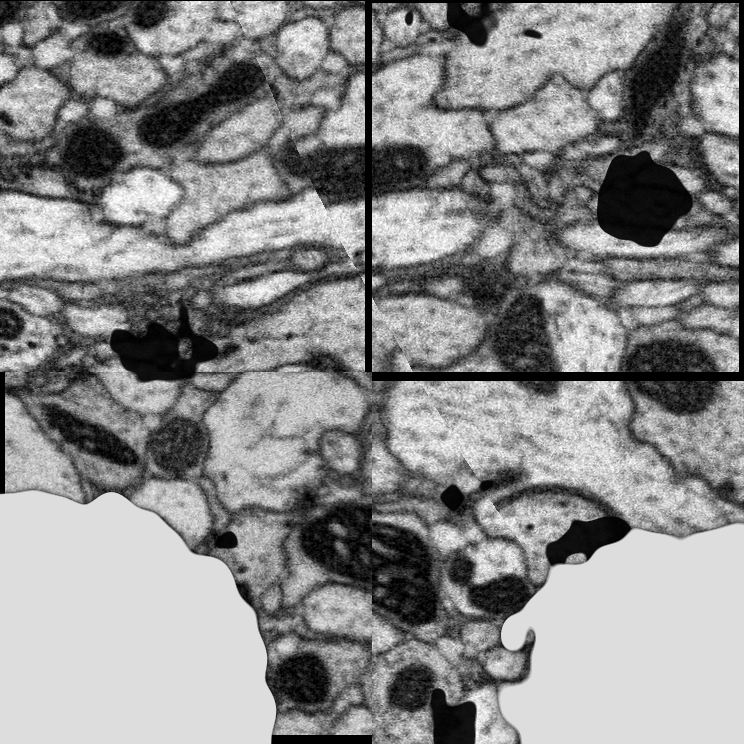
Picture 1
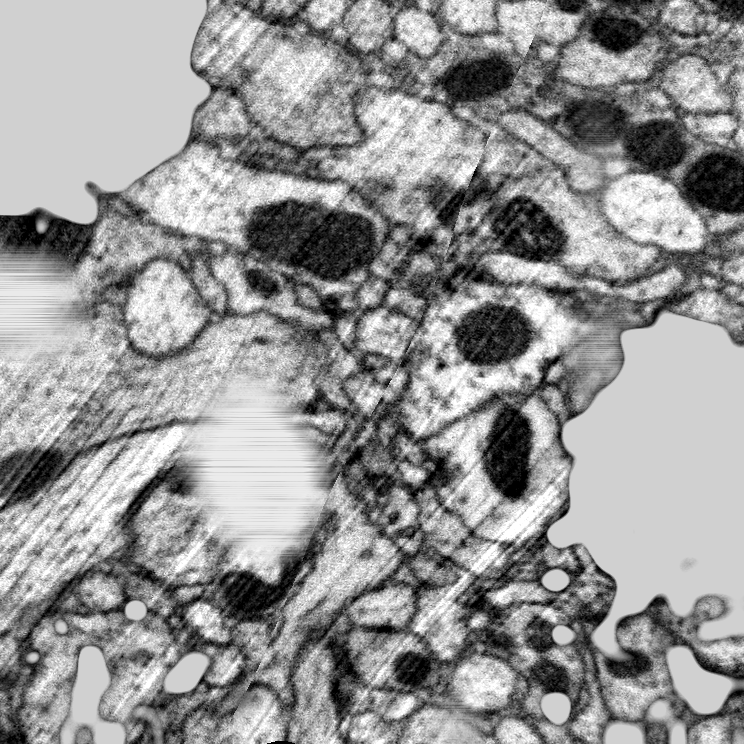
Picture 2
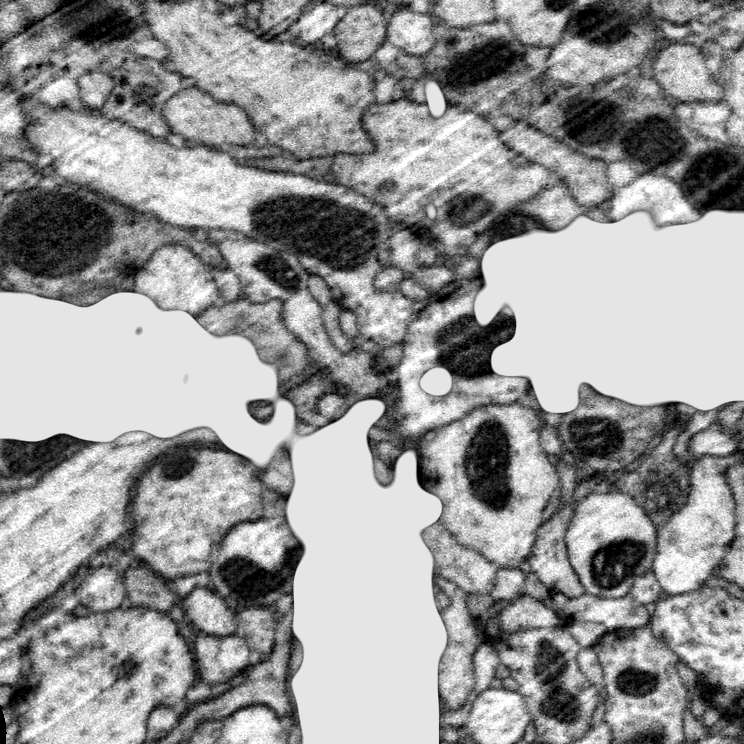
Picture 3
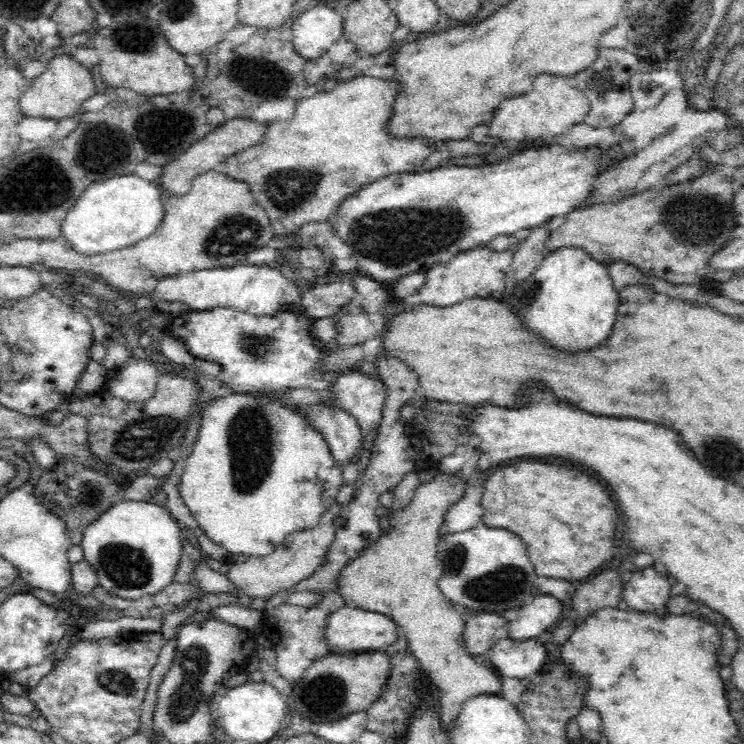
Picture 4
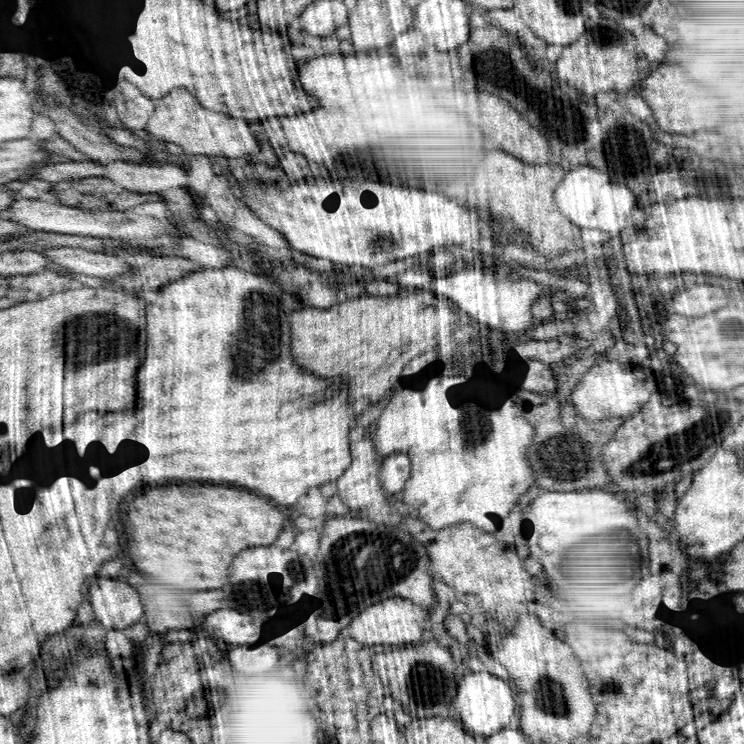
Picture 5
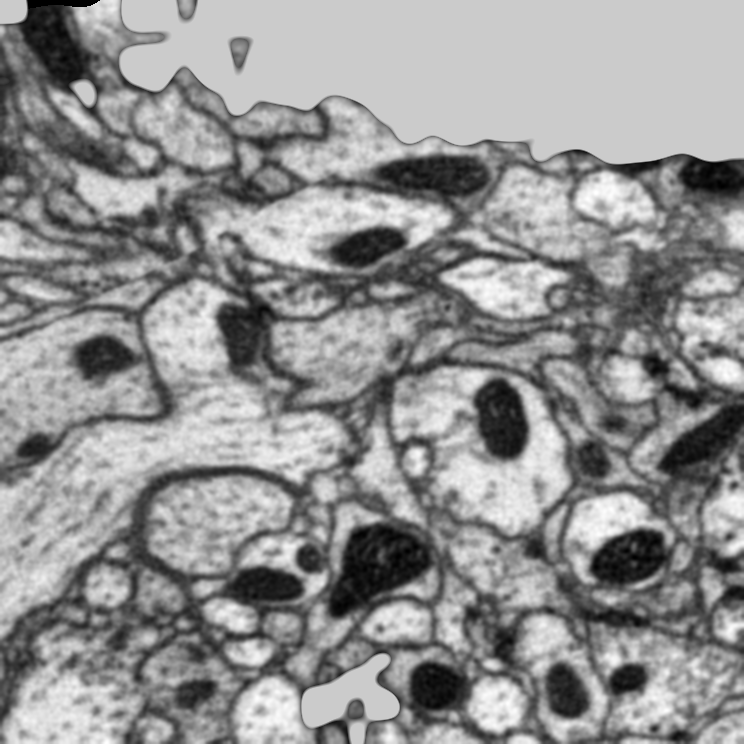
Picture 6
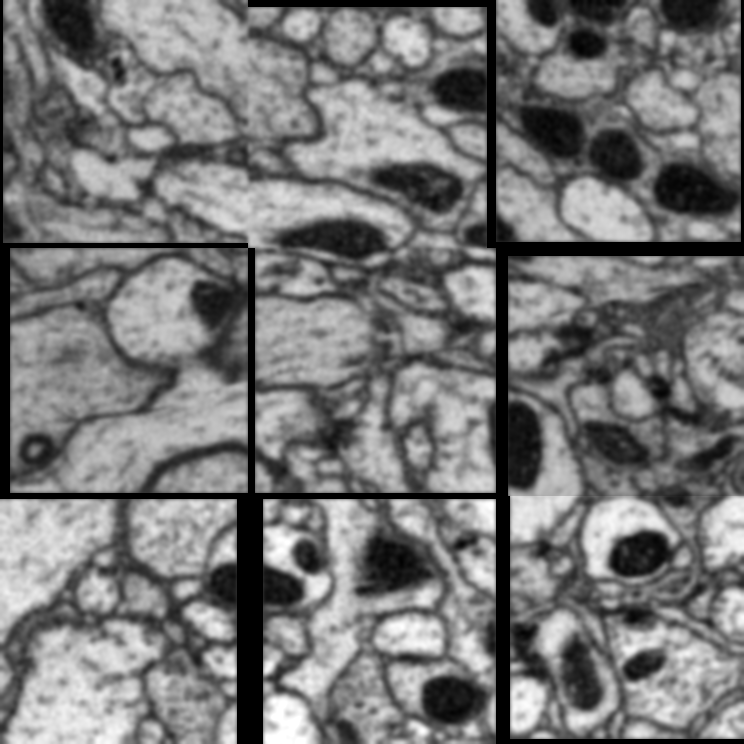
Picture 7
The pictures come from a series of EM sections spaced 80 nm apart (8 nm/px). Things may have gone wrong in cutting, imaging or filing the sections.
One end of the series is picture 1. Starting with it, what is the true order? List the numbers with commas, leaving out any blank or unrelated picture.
1, 5, 6, 7, 4, 2, 3

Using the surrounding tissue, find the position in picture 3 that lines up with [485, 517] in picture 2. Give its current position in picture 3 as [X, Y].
[472, 530]

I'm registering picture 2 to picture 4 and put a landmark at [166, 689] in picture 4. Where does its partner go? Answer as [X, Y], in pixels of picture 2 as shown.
[570, 668]

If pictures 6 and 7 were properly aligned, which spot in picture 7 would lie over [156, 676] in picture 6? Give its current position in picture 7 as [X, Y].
[151, 685]

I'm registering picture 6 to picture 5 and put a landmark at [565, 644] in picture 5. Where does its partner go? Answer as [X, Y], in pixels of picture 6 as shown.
[583, 643]

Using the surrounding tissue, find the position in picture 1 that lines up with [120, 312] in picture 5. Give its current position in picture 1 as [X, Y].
[647, 339]

